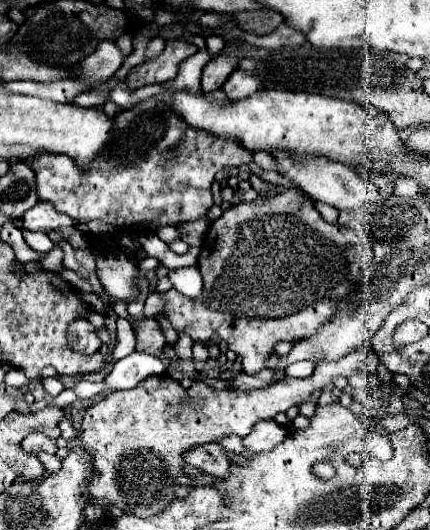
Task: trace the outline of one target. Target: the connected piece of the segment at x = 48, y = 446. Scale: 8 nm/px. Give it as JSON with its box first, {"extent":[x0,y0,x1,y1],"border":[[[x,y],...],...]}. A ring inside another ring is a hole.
{"extent":[22,431,58,455],"border":[[[40,431],[30,433],[30,435],[22,441],[22,449],[24,449],[28,455],[36,455],[38,451],[44,451],[44,453],[54,455],[54,453],[58,451],[58,447],[54,447],[54,441],[52,441],[50,437],[46,437],[44,433],[40,433]]]}

